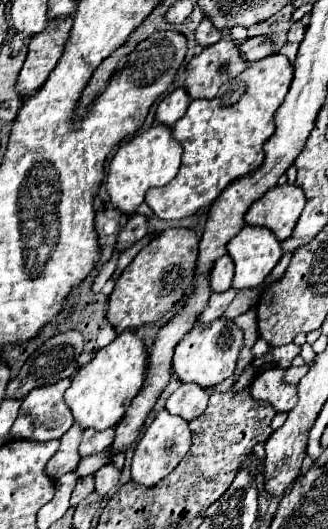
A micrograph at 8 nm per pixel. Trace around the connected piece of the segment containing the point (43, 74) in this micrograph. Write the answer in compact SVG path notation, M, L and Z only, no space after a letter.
M57 18L47 24L47 28L31 38L29 54L19 72L17 80L17 94L21 98L29 98L37 94L37 90L45 84L47 76L59 62L65 42L69 38L73 18Z

